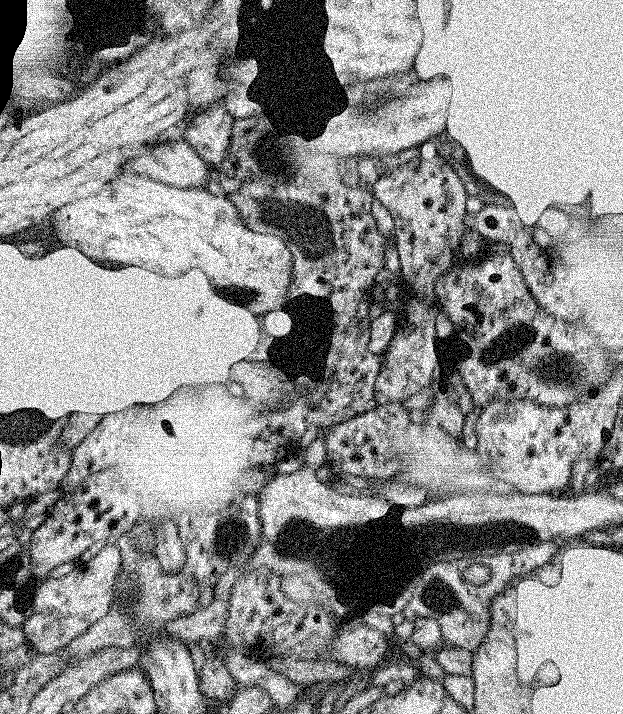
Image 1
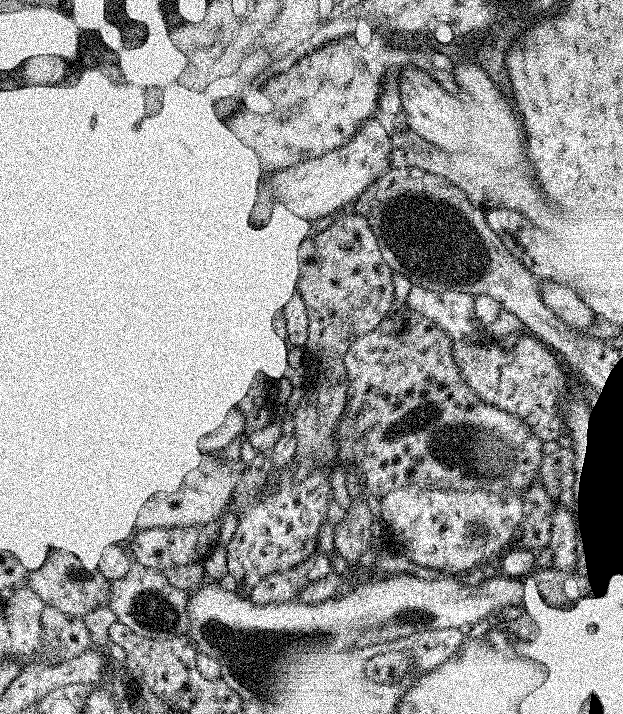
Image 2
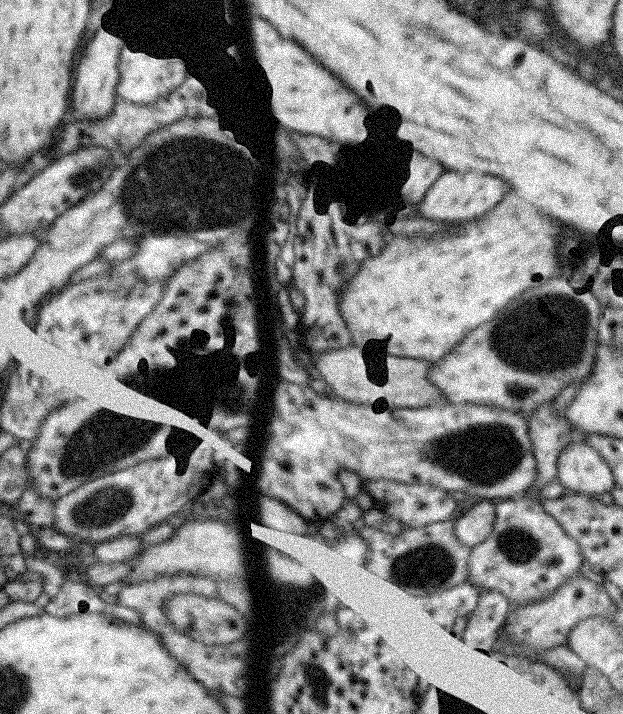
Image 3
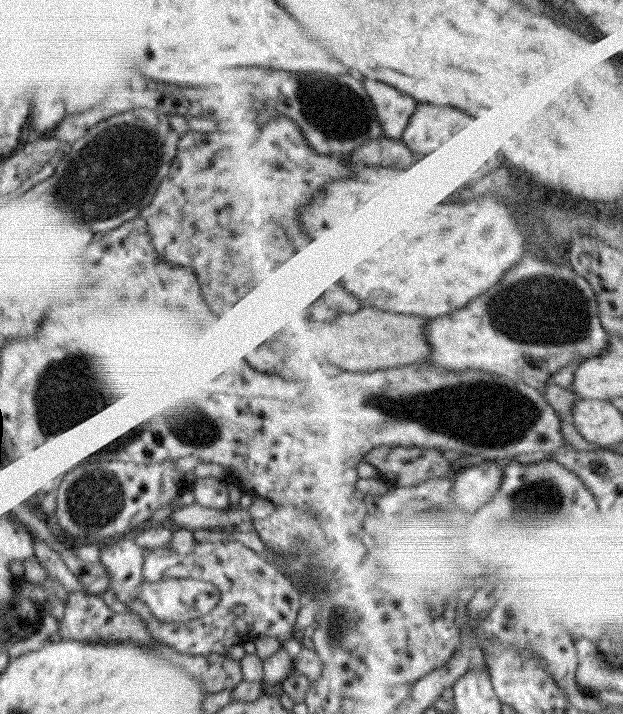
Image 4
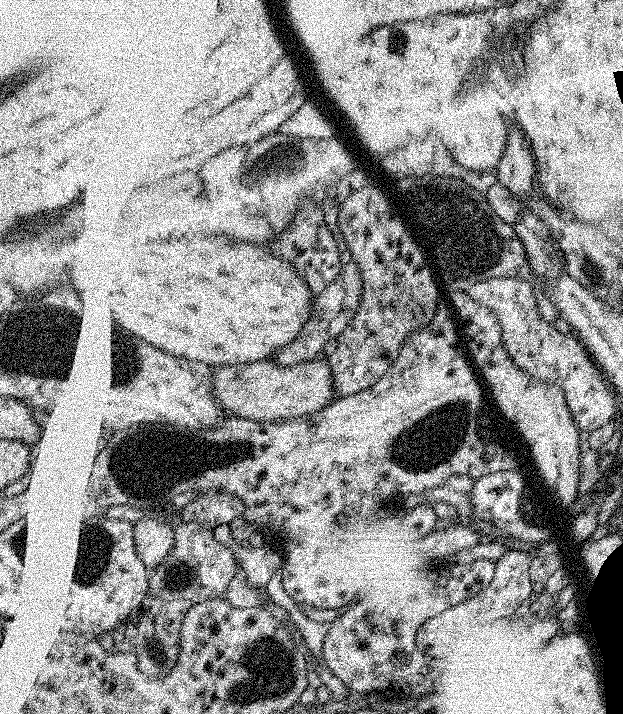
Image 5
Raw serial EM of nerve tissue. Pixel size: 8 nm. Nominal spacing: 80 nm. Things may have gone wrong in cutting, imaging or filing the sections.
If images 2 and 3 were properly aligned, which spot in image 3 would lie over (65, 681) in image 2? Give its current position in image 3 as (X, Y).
(528, 657)

